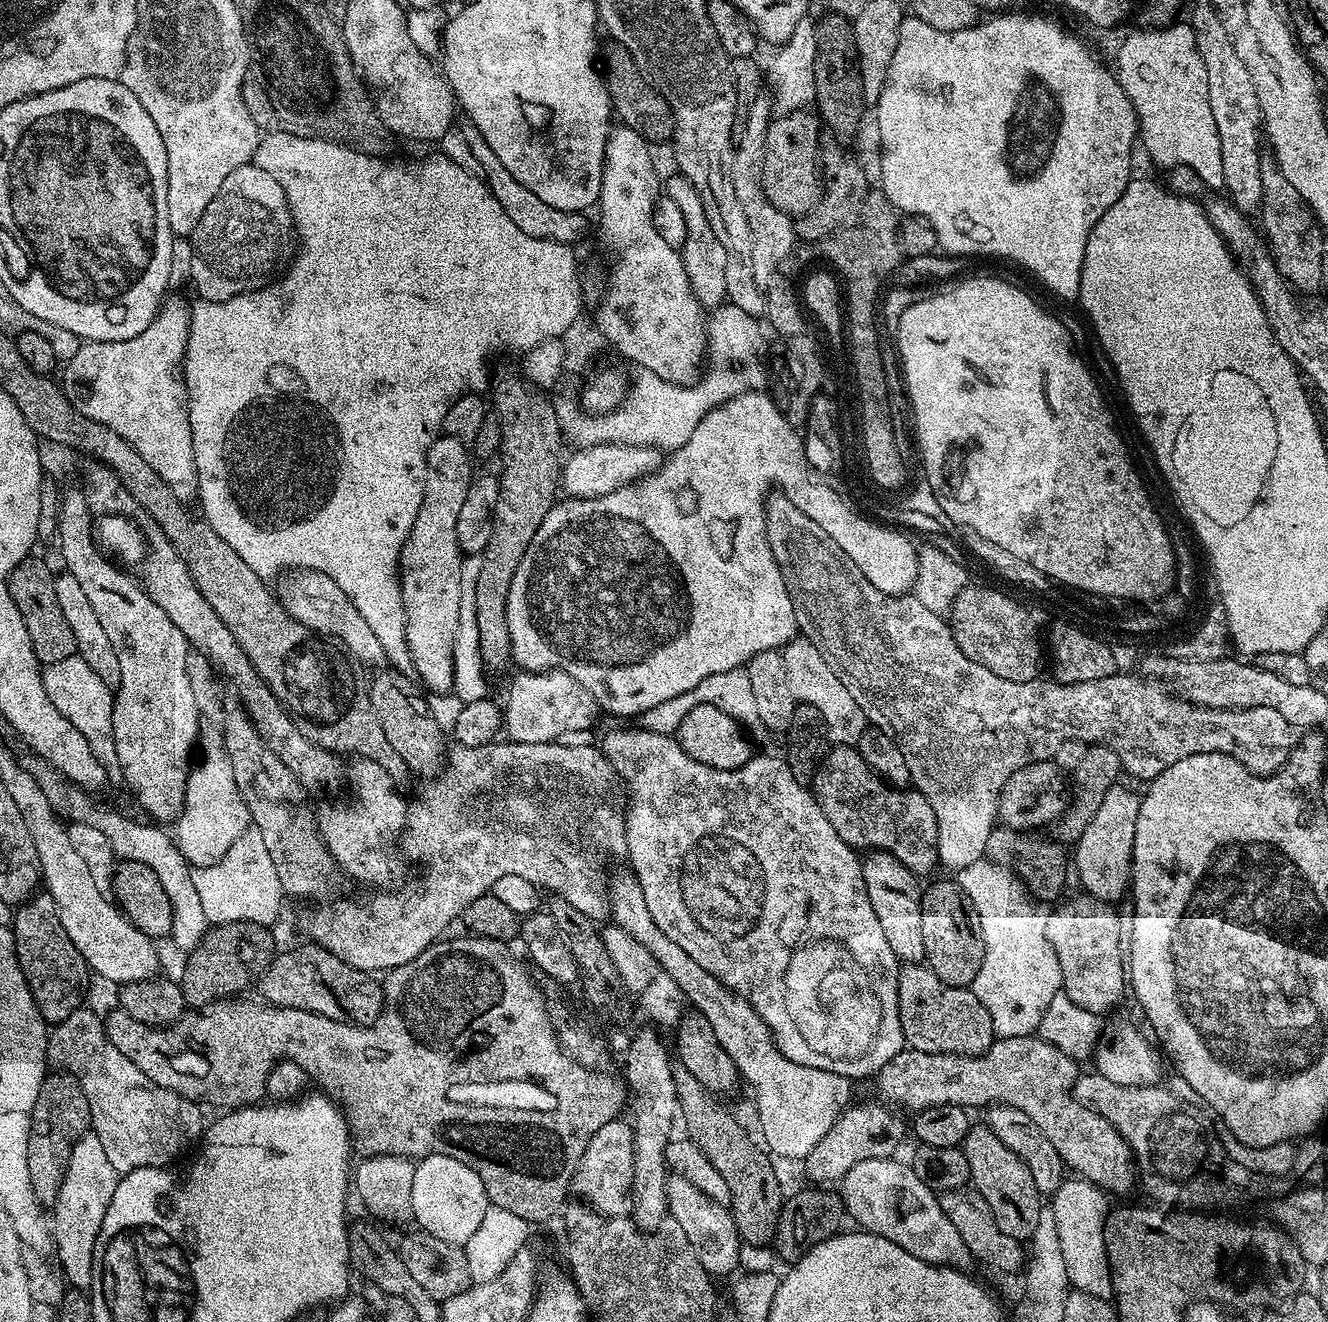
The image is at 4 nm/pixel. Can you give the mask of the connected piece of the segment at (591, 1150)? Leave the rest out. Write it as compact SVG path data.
M617 1118L606 1122L586 1146L582 1158L572 1175L571 1191L581 1192L583 1199L602 1216L615 1216L621 1211L620 1196L631 1193L632 1171L634 1170L634 1148L632 1126L627 1119Z

